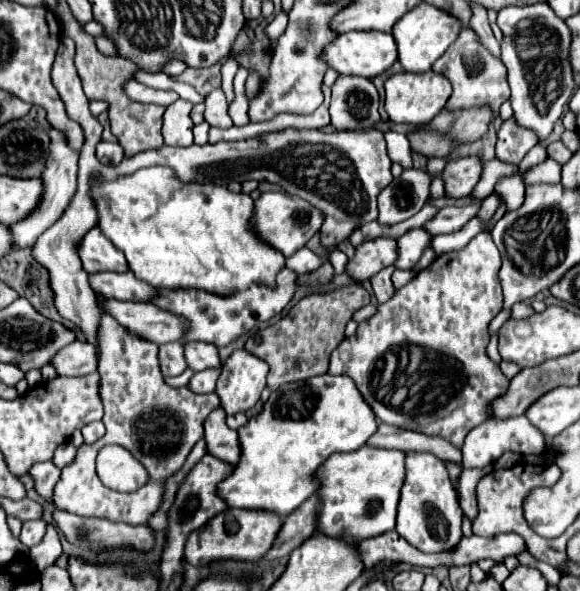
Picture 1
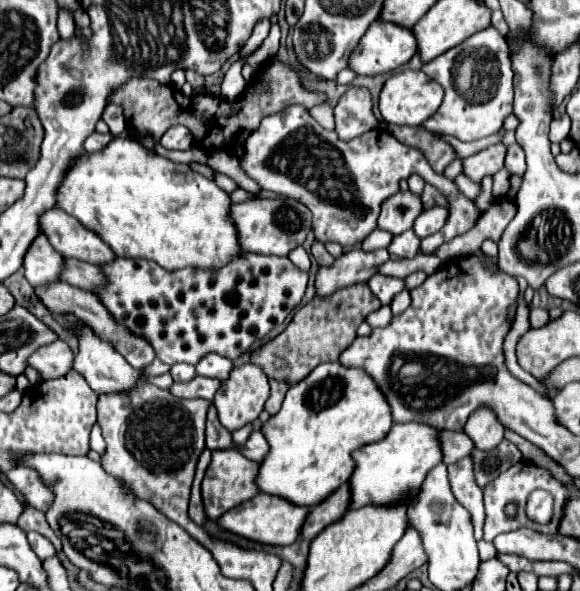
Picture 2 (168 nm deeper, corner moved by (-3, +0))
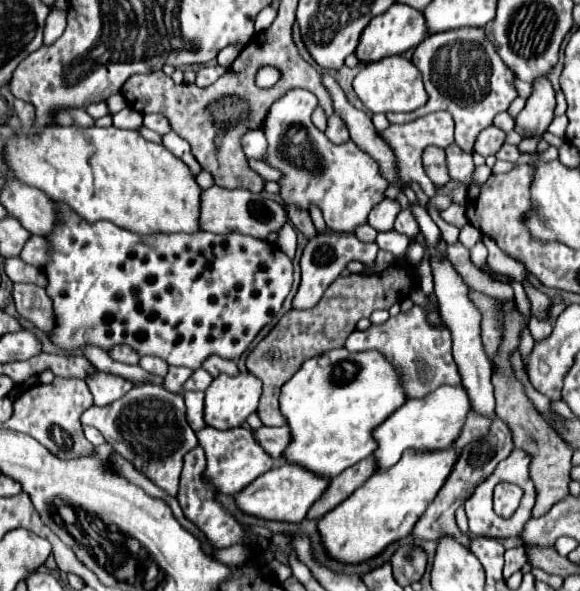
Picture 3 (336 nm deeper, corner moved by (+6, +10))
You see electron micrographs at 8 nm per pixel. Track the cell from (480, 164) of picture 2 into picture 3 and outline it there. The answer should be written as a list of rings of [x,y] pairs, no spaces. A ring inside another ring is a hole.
[[[487,127],[479,133],[479,137],[475,141],[475,153],[483,155],[483,157],[495,155],[503,143],[505,143],[505,131],[499,127]]]

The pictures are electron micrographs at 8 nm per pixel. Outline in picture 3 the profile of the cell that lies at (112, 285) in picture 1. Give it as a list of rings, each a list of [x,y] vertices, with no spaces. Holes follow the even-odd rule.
[[[31,235],[31,237],[27,239],[27,245],[23,247],[23,253],[21,253],[19,257],[21,257],[25,263],[43,269],[45,263],[47,263],[47,257],[49,257],[49,255],[47,255],[47,241],[45,241],[43,237],[39,237],[39,235]]]

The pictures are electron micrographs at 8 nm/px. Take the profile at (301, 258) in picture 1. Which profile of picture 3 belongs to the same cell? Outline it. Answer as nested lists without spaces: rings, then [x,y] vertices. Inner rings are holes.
[[[287,223],[283,225],[283,229],[279,229],[279,239],[277,239],[277,245],[283,253],[287,253],[291,259],[295,257],[295,247],[297,247],[297,235],[295,235],[295,229]]]

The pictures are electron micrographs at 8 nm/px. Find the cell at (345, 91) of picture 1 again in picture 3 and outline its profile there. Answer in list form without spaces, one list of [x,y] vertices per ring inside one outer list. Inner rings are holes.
[[[333,113],[333,115],[329,117],[329,121],[327,121],[325,135],[327,135],[327,137],[331,139],[331,143],[335,143],[335,145],[341,145],[341,143],[345,143],[345,141],[349,139],[349,133],[347,133],[343,121],[341,121],[335,113]]]

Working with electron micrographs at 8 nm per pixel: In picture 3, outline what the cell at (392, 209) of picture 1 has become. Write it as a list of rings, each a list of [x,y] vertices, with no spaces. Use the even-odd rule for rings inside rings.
[[[383,199],[371,213],[369,213],[369,225],[375,231],[391,231],[395,217],[399,213],[399,203],[395,199]]]

